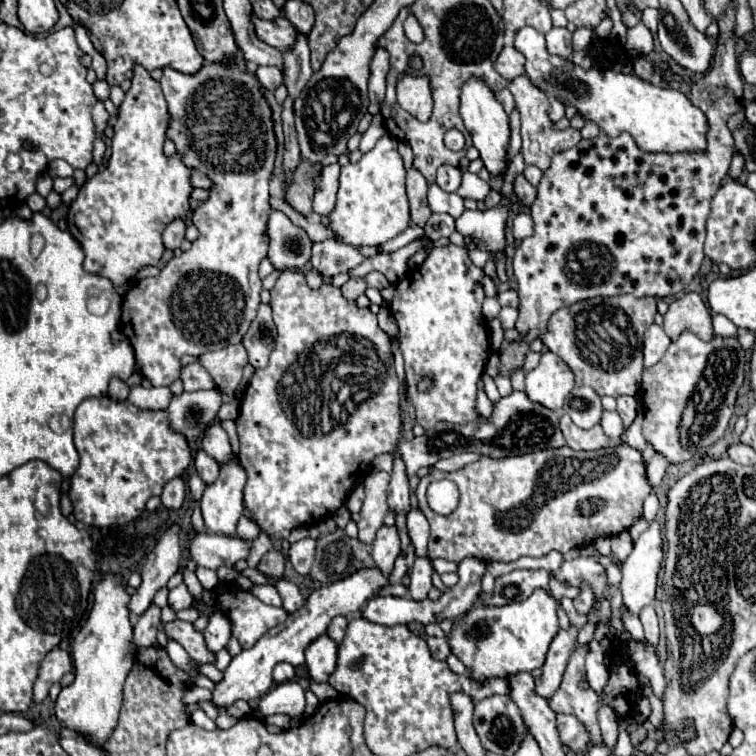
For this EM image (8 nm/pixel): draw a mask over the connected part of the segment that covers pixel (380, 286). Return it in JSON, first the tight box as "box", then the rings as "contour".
{"box":[364,272,390,290],"contour":[[[380,272],[368,274],[364,280],[368,282],[368,286],[372,286],[372,288],[376,288],[376,290],[384,290],[384,288],[388,288],[388,286],[390,286],[390,282],[386,280],[386,276],[384,276],[384,274],[380,274]]]}

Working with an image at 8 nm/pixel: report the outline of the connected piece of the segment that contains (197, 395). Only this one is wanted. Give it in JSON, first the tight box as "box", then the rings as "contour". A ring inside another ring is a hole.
{"box":[167,390,222,440],"contour":[[[217,390],[184,391],[172,397],[167,408],[168,418],[178,432],[188,436],[188,440],[196,440],[202,436],[204,428],[216,420],[220,404],[222,398]]]}

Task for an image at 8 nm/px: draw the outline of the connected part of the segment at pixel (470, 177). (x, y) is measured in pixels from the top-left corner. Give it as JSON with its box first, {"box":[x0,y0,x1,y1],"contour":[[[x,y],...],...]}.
{"box":[456,172,490,202],"contour":[[[464,172],[462,184],[460,184],[460,188],[456,192],[462,198],[470,198],[470,200],[480,202],[480,200],[484,200],[490,194],[490,186],[488,186],[488,182],[484,182],[482,178],[478,178],[478,174]]]}

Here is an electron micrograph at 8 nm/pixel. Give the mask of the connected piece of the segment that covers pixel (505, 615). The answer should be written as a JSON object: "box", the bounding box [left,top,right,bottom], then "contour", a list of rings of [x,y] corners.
{"box":[448,588,560,680],"contour":[[[542,588],[534,590],[534,594],[524,602],[514,602],[506,606],[478,604],[454,622],[448,638],[450,648],[476,680],[506,678],[508,674],[542,668],[548,646],[560,630],[558,608],[560,602],[554,598],[554,594]]]}

